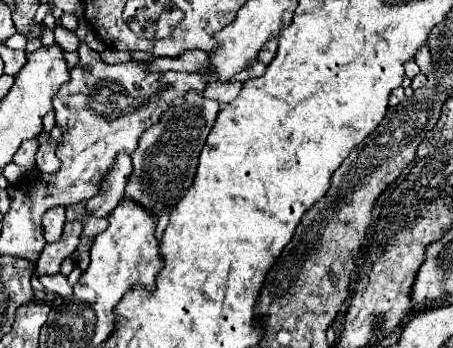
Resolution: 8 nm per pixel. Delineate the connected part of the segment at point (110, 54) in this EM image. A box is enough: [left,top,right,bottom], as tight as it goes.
[100,48,131,65]

